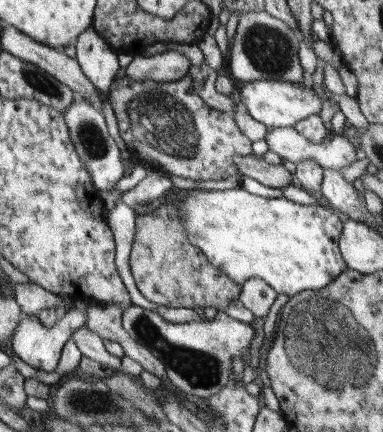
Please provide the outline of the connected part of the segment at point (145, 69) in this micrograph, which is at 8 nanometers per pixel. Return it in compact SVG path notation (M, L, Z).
M161 53L153 57L135 55L131 59L125 59L125 77L133 81L157 81L157 83L171 83L183 79L191 65L185 55L181 53Z

